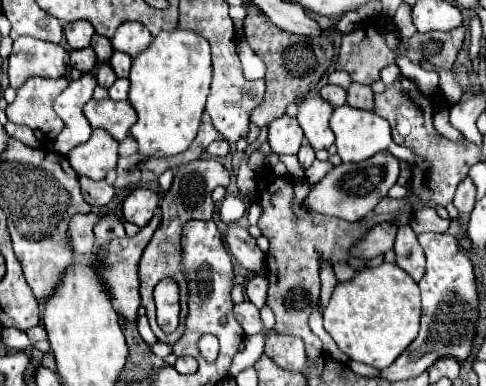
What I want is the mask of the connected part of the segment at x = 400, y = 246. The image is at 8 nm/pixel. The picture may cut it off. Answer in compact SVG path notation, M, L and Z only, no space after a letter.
M403 225L397 229L395 237L395 265L407 271L413 281L419 281L425 275L425 255L417 243L417 235L411 225Z

